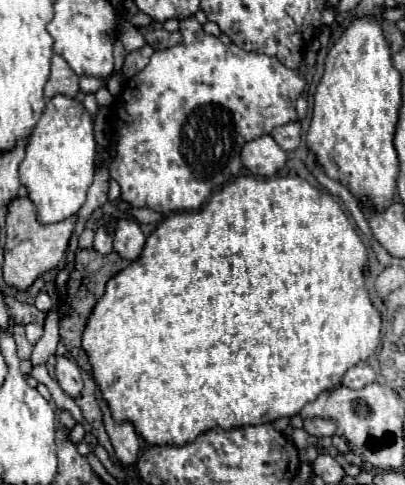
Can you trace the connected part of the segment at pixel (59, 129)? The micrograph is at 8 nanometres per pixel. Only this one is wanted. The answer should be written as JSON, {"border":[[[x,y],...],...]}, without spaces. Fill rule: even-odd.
{"border":[[[55,95],[47,101],[47,109],[37,121],[25,159],[19,167],[21,183],[29,189],[29,199],[35,203],[41,223],[59,223],[79,213],[85,195],[95,175],[97,143],[93,135],[93,117],[83,103],[65,95]]]}

